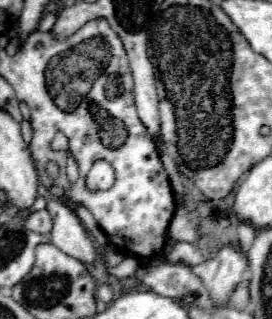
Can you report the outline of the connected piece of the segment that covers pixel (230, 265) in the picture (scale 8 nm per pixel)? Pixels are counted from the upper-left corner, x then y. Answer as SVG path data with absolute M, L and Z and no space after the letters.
M230 243L222 247L214 259L208 259L200 265L192 265L190 271L202 279L210 297L222 301L242 281L244 273L248 271L248 265L248 253L240 251L240 247Z

